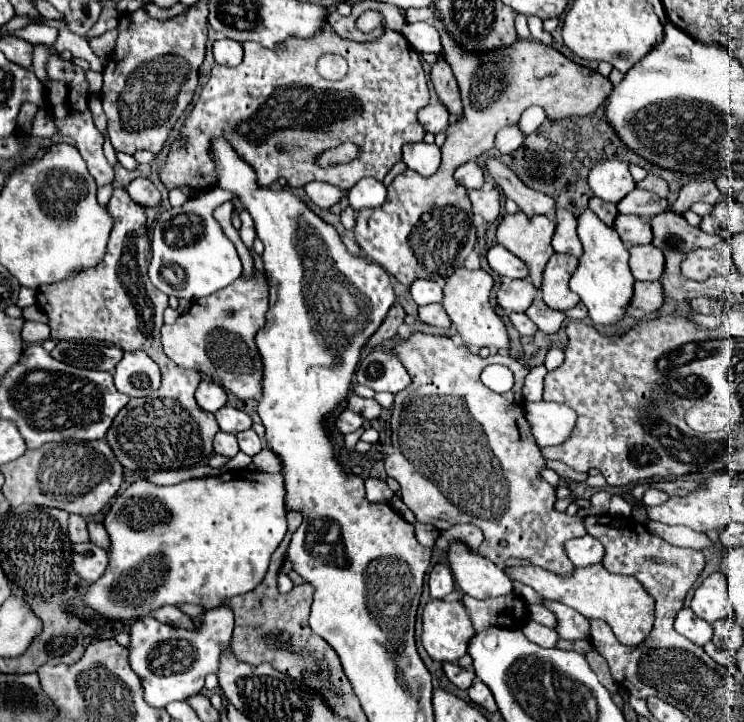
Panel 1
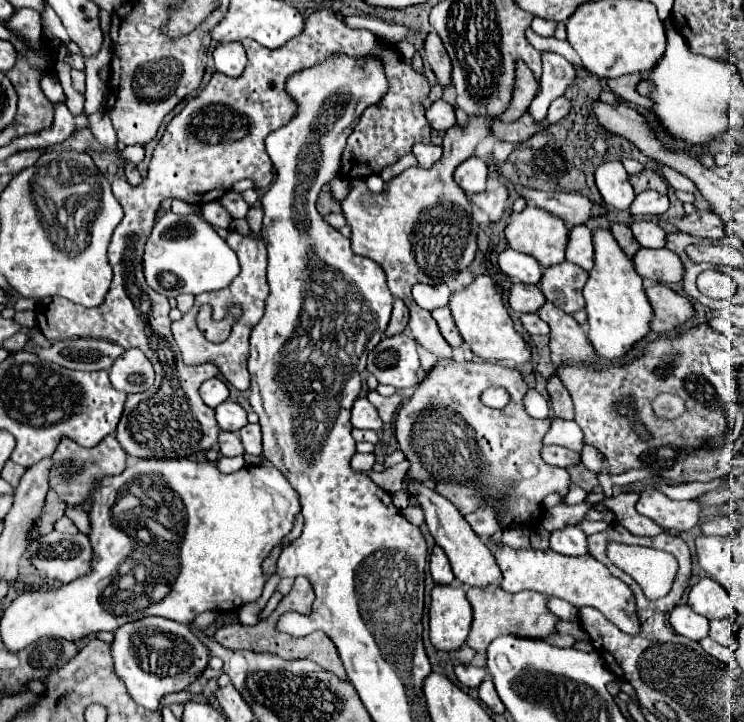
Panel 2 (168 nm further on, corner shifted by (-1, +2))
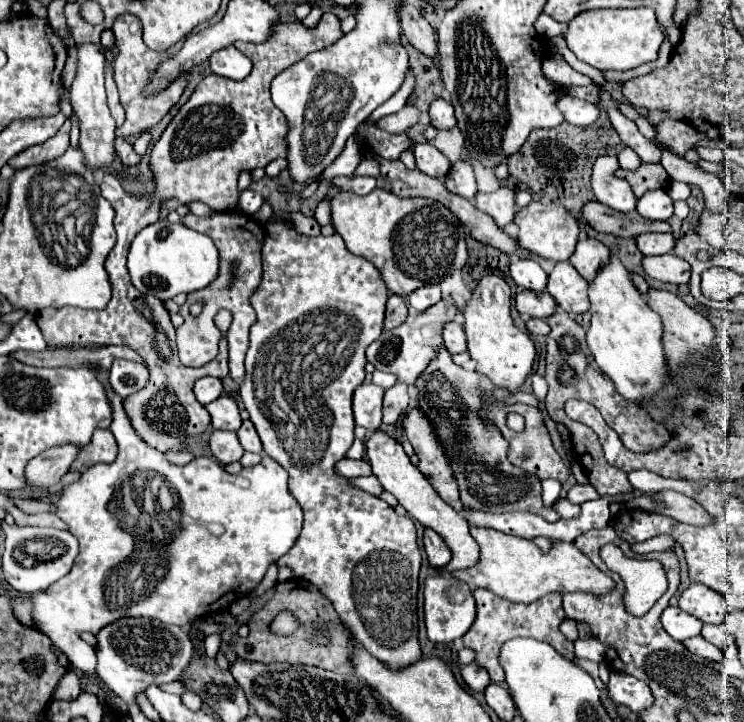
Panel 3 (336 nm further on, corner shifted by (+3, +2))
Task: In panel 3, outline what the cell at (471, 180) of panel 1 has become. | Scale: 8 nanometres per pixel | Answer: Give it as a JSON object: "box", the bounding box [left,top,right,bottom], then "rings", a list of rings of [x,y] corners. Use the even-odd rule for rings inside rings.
{"box":[446,161,476,199],"rings":[[[464,161],[452,163],[450,171],[446,173],[446,189],[464,199],[472,199],[476,195],[476,179],[474,179],[472,165]]]}

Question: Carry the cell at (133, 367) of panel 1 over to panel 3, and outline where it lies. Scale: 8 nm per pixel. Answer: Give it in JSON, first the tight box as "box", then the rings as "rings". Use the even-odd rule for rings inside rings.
{"box":[110,359,148,397],"rings":[[[118,359],[110,367],[110,385],[120,397],[130,397],[148,383],[148,367],[142,363],[132,363]]]}

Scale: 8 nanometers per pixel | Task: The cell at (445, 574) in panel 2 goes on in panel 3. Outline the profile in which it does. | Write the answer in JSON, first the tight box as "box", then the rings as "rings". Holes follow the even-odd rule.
{"box":[424,527,452,567],"rings":[[[428,527],[424,529],[424,547],[426,547],[430,567],[444,567],[452,559],[450,547],[444,543],[444,539],[436,531]]]}

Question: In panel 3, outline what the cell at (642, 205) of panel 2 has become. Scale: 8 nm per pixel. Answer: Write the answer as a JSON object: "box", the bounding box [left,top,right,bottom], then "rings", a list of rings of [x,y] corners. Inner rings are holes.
{"box":[638,191,674,221],"rings":[[[646,191],[638,199],[638,213],[650,221],[668,221],[674,215],[674,205],[666,191]]]}

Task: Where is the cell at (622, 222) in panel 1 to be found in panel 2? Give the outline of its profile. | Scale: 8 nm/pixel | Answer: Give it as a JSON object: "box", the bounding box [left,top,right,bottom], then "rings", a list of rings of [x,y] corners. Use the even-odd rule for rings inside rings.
{"box":[630,221,666,249],"rings":[[[634,221],[630,225],[630,229],[642,247],[652,247],[652,249],[664,247],[664,235],[666,233],[656,221]]]}

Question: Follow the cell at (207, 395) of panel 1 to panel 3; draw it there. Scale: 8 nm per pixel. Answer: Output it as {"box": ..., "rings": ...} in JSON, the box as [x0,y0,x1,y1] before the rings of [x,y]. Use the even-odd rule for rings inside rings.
{"box":[194,377,222,405],"rings":[[[200,377],[194,383],[194,395],[202,405],[208,405],[222,395],[222,381],[216,377]]]}

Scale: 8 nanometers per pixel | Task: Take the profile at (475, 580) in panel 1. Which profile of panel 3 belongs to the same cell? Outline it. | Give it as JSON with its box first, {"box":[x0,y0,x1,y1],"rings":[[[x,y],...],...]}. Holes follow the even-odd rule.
{"box":[366,429,478,571],"rings":[[[376,429],[368,441],[366,441],[366,457],[370,461],[372,473],[378,477],[380,485],[390,491],[400,505],[404,505],[404,509],[408,511],[410,517],[414,517],[416,521],[420,521],[424,527],[434,529],[436,533],[442,535],[442,539],[448,543],[448,547],[452,549],[452,561],[446,565],[446,571],[456,571],[456,569],[464,569],[470,567],[472,563],[476,563],[478,559],[478,547],[476,541],[470,535],[470,525],[464,519],[462,513],[454,511],[448,503],[444,503],[440,499],[440,495],[436,495],[436,491],[432,491],[432,485],[426,481],[426,477],[410,463],[410,457],[404,453],[402,445],[390,437],[388,433],[384,433],[382,429]]]}

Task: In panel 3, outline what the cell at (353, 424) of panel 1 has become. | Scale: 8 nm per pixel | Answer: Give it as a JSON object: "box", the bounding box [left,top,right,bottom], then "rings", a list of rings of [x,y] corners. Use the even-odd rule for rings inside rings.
{"box":[352,381,384,431],"rings":[[[366,381],[360,387],[356,387],[354,397],[352,397],[356,425],[366,427],[368,431],[374,431],[380,427],[380,423],[382,423],[382,397],[384,397],[384,389],[374,385],[372,381]]]}

